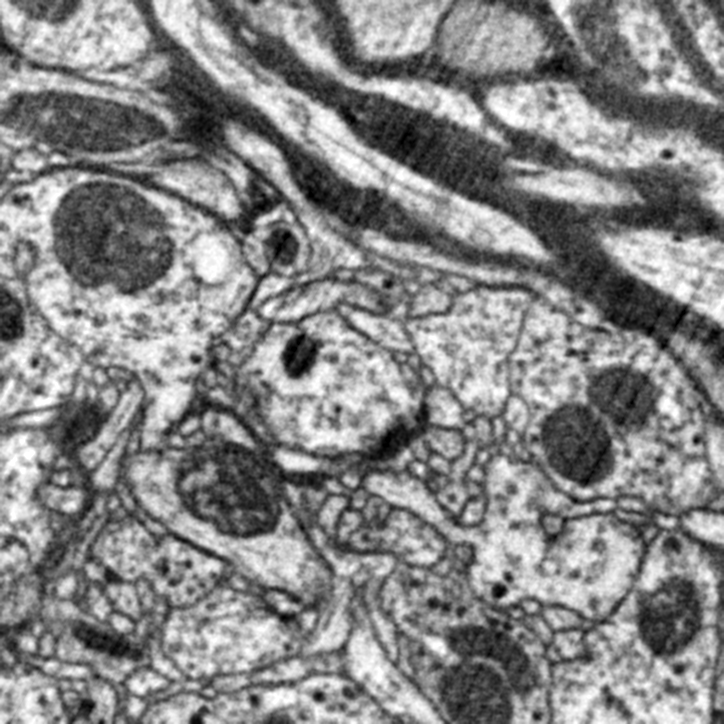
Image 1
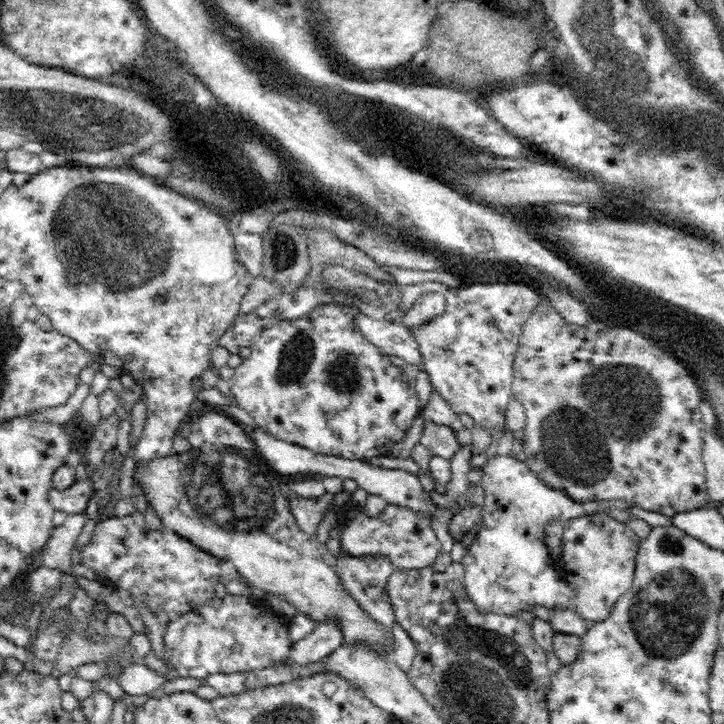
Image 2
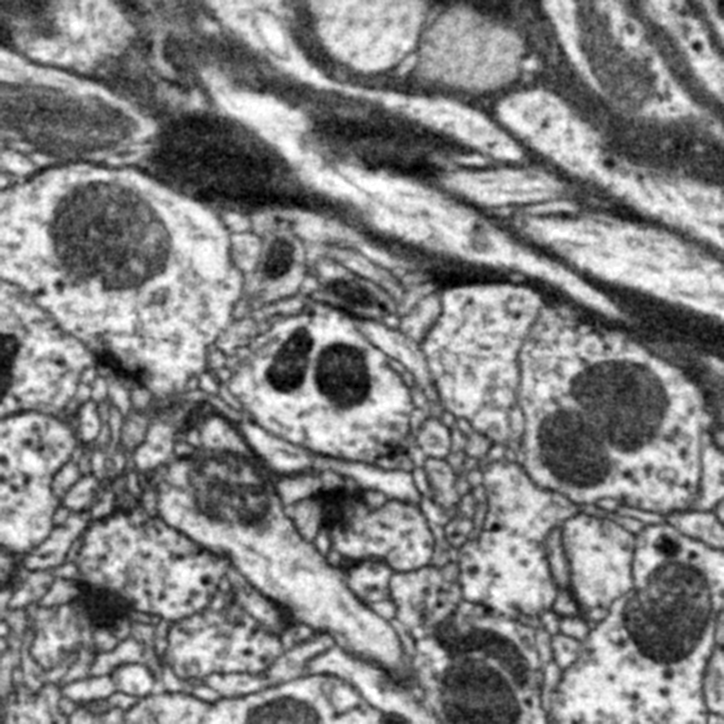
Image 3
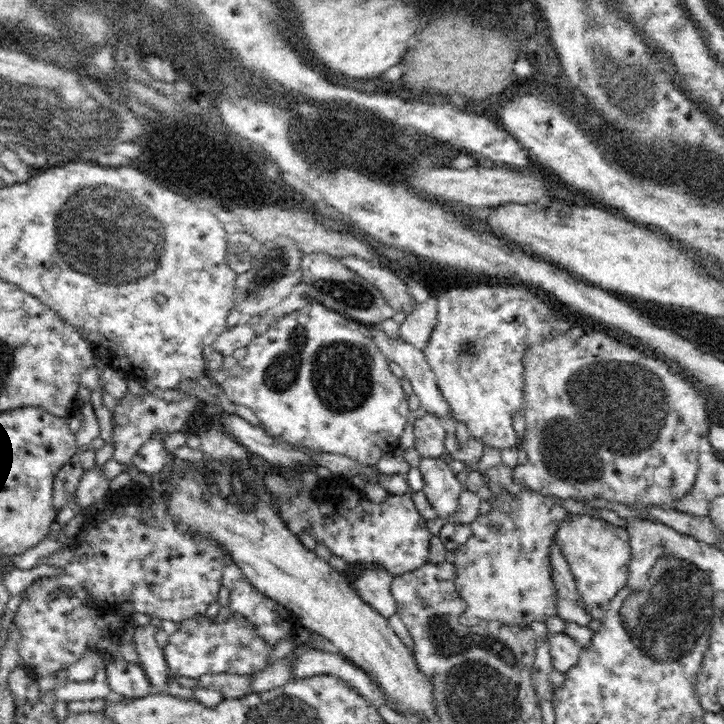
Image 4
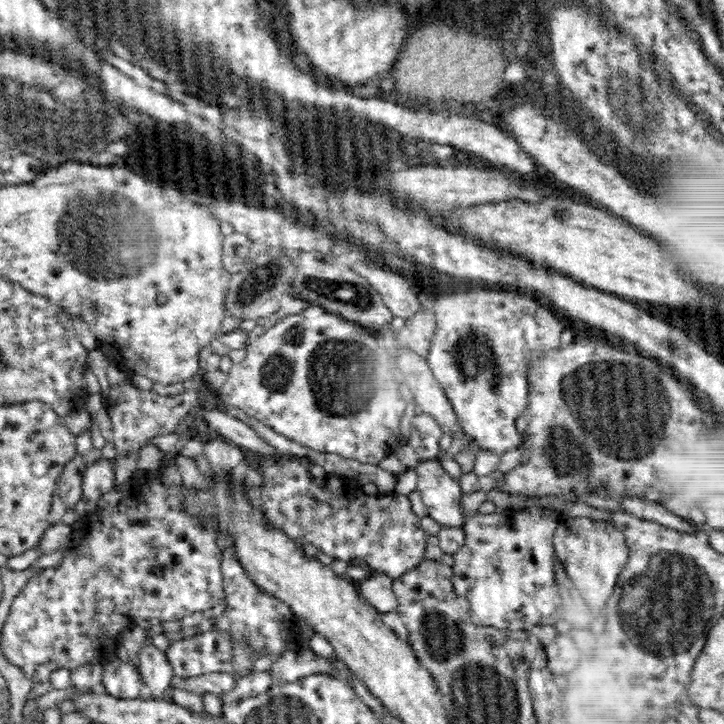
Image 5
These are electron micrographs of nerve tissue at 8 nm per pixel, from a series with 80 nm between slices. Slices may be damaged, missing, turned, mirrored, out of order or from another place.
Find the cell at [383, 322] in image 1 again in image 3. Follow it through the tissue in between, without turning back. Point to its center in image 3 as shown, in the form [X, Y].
[396, 343]

